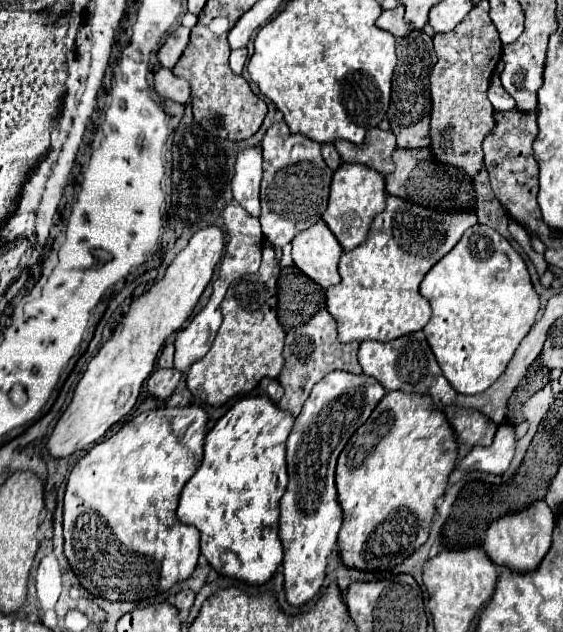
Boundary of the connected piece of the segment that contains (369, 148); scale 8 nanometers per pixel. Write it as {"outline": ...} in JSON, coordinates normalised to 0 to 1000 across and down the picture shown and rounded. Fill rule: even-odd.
{"outline":[[[673,201],[659,204],[641,229],[627,229],[620,223],[595,223],[595,236],[602,239],[613,258],[645,258],[677,277],[698,274],[702,261],[694,255],[694,242],[705,236],[702,214],[694,207],[677,207]]]}

